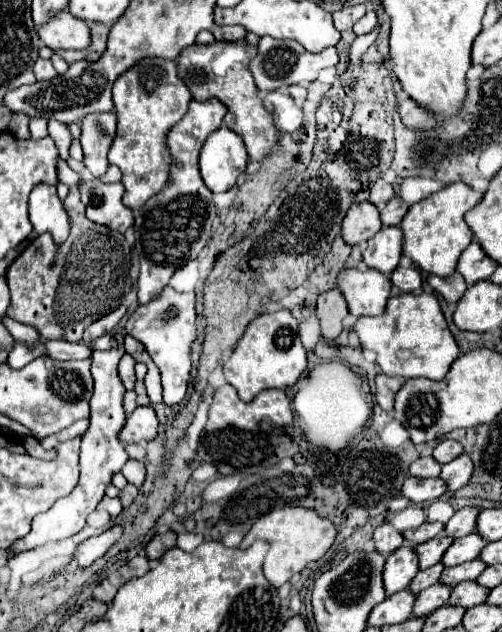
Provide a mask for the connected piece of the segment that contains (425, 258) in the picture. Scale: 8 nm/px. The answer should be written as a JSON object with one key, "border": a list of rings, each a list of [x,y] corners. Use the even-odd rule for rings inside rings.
{"border":[[[452,183],[442,191],[414,203],[402,219],[404,245],[402,255],[410,257],[422,271],[448,277],[456,271],[456,261],[460,253],[472,243],[472,231],[464,221],[464,215],[482,201],[480,191],[472,191],[464,183]]]}

